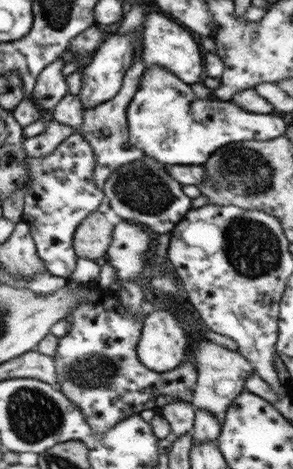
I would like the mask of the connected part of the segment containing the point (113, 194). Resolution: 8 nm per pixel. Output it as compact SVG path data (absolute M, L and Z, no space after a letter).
M148 156L142 157L140 161L126 163L112 171L105 179L102 190L118 217L152 229L152 232L159 235L172 232L188 210L192 209L192 199L182 193L182 185L168 174L166 165Z

